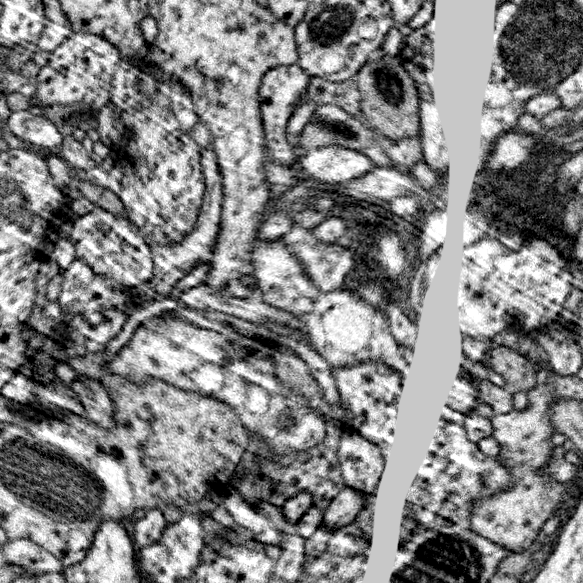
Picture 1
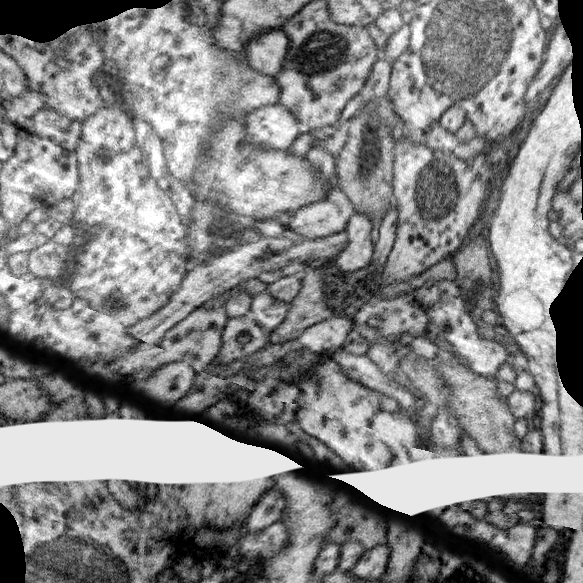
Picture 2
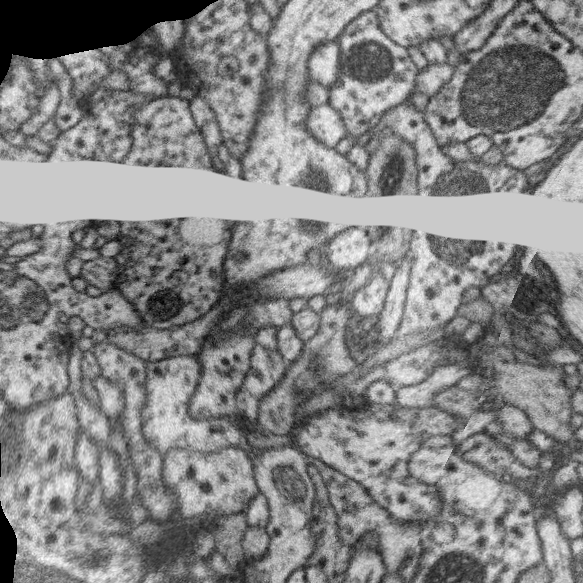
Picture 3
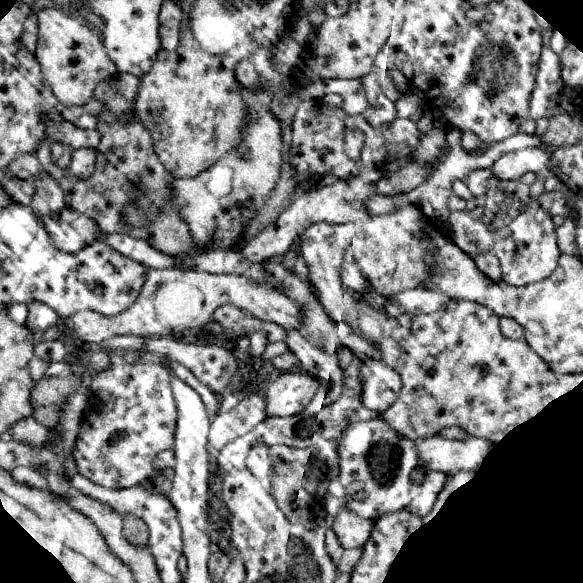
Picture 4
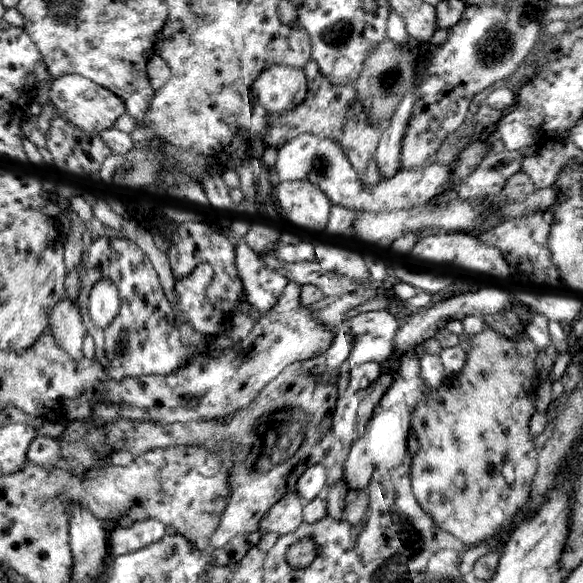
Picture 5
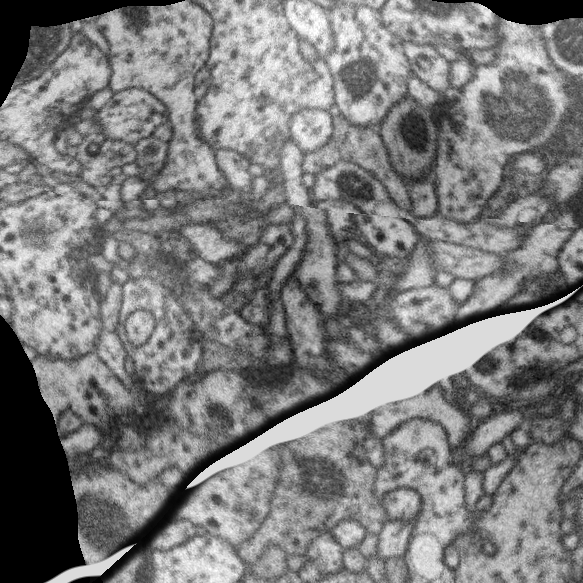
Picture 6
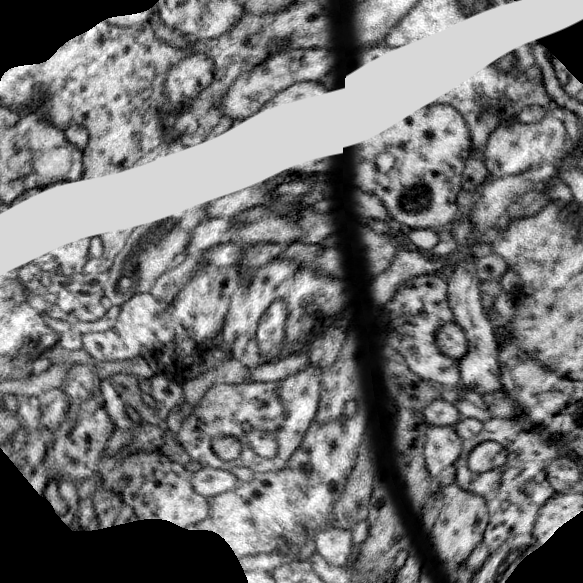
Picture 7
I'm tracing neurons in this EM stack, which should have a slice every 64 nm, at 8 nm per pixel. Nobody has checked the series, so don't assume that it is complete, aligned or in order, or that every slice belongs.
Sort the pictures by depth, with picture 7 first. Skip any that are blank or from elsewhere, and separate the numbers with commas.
7, 5, 6, 4, 1, 2, 3

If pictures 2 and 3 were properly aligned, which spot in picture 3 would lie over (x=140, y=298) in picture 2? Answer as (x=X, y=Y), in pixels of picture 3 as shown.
(x=187, y=301)

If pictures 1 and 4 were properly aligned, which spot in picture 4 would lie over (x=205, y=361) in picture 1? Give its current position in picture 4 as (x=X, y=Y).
(x=231, y=193)

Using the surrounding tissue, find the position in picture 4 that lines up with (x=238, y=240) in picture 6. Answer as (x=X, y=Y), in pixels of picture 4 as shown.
(x=369, y=233)

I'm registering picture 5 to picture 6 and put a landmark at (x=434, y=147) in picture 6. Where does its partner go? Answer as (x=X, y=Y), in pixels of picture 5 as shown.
(x=407, y=97)

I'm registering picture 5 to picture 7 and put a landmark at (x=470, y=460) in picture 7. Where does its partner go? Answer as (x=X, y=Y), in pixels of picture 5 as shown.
(x=289, y=543)

